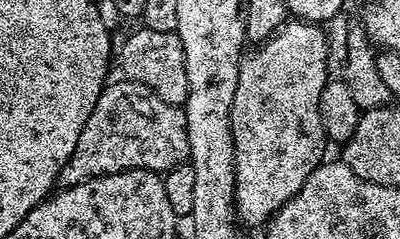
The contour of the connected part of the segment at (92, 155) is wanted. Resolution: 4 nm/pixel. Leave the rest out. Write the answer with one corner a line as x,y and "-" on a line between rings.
110,81
106,85
91,116
87,116
87,124
83,124
83,132
79,132
79,144
75,144
75,152
71,152
67,164
61,169
59,182
62,187
124,170
164,172
188,159
184,109
159,100
159,96
143,88
143,84
120,81

